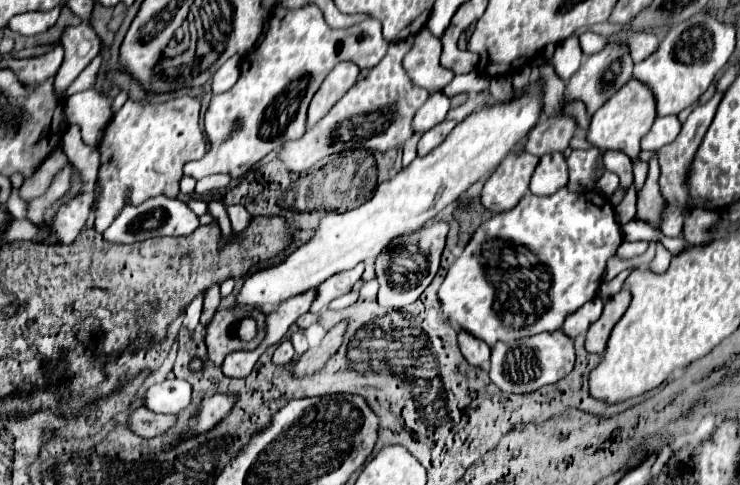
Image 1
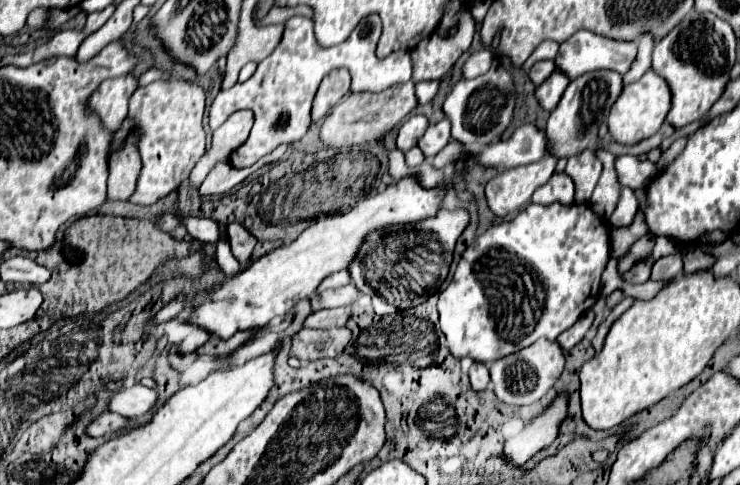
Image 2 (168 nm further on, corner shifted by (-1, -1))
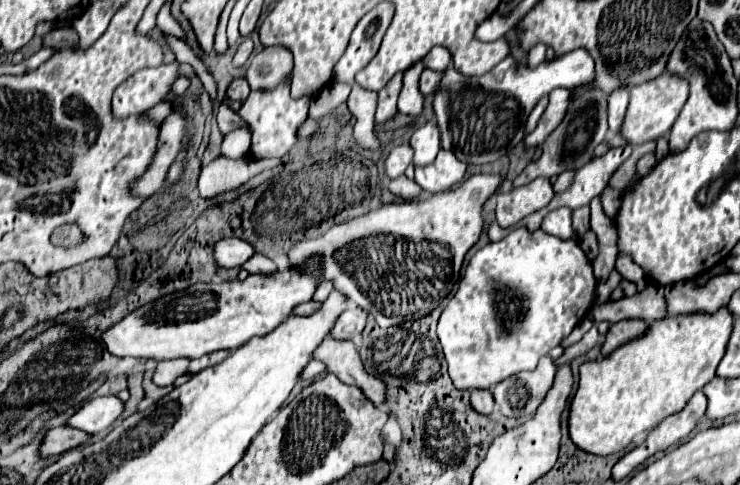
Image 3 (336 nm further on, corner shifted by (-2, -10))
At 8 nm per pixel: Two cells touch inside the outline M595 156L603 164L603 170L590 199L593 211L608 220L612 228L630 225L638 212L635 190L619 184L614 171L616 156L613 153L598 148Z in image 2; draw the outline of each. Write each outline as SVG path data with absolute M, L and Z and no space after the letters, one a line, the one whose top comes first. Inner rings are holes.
M602 148L596 150L595 156L599 158L599 161L603 164L603 170L597 186L595 186L595 190L593 190L590 204L597 215L608 220L617 206L622 185L619 184L616 171L614 171L616 156Z
M622 186L617 206L608 219L612 228L630 225L633 222L633 218L638 212L638 199L635 194L635 190Z

